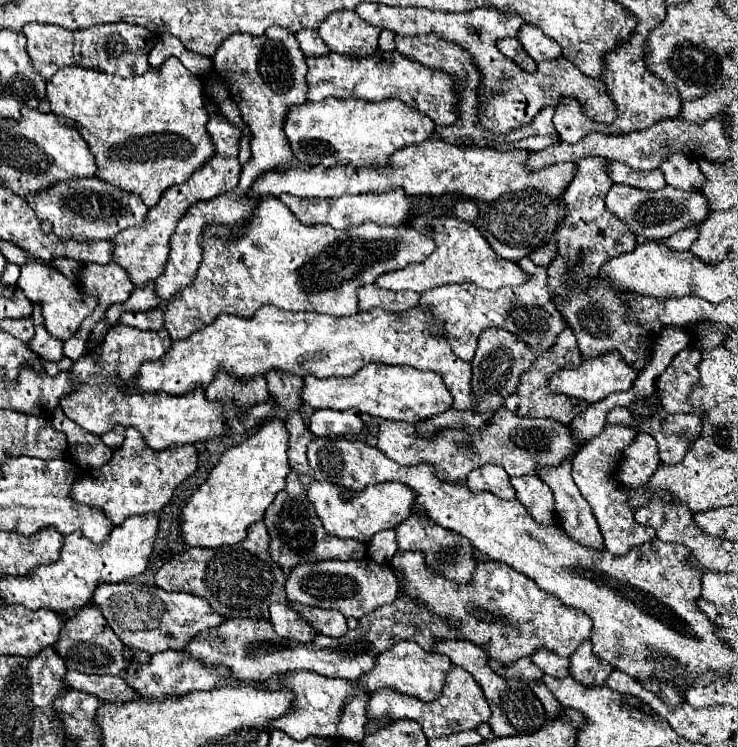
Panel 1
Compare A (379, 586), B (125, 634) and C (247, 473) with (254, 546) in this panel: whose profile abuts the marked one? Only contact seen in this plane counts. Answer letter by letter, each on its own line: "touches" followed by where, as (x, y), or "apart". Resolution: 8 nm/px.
A: touches (284, 587)
B: touches (195, 595)
C: touches (227, 544)

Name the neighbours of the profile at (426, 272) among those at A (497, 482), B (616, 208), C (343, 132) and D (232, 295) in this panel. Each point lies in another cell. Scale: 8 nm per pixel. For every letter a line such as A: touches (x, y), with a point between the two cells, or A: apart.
A: apart
B: apart
C: apart
D: touches (415, 262)

